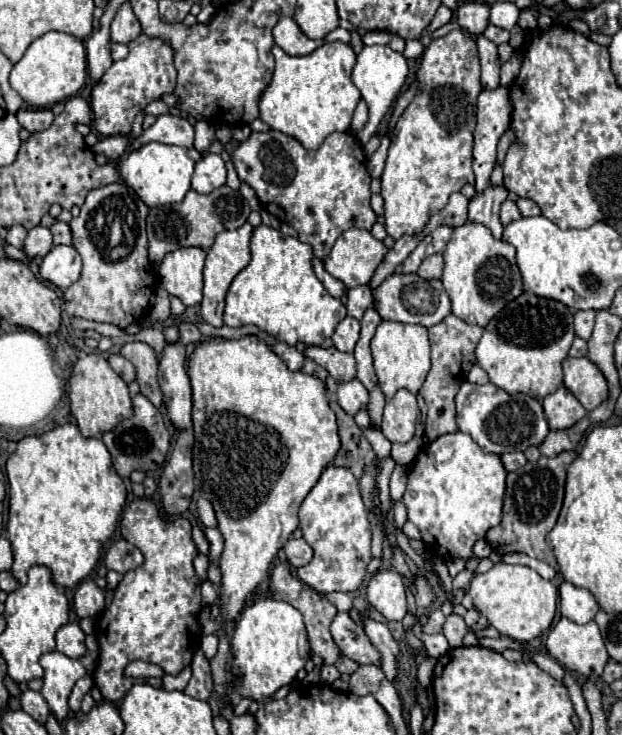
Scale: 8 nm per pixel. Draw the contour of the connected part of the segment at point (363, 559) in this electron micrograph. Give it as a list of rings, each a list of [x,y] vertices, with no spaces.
[[[334,464],[326,466],[320,480],[300,506],[300,530],[304,540],[312,546],[314,558],[308,566],[298,568],[298,578],[320,594],[354,592],[362,584],[366,566],[372,560],[372,528],[360,496],[358,480],[350,474],[350,470]]]

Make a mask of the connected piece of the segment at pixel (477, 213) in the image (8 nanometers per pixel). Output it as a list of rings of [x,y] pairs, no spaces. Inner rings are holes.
[[[488,186],[484,192],[478,192],[470,198],[470,212],[468,218],[470,222],[484,224],[492,230],[494,238],[502,238],[504,226],[498,218],[502,202],[508,198],[506,186]]]

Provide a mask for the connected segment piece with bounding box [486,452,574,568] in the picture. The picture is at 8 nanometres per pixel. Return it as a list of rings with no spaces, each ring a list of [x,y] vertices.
[[[570,452],[558,454],[558,458],[542,456],[538,462],[528,462],[522,470],[510,472],[506,480],[506,496],[504,496],[504,516],[496,528],[490,528],[486,534],[486,542],[498,554],[508,552],[524,552],[532,558],[544,560],[556,568],[556,558],[552,546],[546,542],[546,534],[554,528],[556,518],[562,508],[566,470],[572,464],[574,456]]]

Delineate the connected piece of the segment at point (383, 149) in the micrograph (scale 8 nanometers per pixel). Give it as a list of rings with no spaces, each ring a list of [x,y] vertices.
[[[385,133],[382,137],[380,147],[367,161],[368,171],[372,179],[380,178],[382,175],[390,142],[391,139]]]

